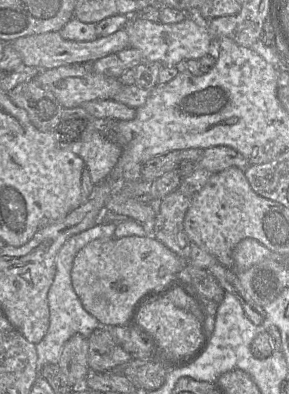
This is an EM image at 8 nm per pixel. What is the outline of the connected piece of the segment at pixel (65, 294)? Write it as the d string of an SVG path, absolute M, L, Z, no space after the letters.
M113 222L98 223L96 226L70 237L57 252L56 272L47 293L49 306L49 327L43 339L35 345L37 352L37 378L41 376L41 370L45 365L58 364L62 348L72 336L80 334L83 337L88 338L95 329L105 327L83 308L72 286L71 270L74 258L78 251L92 240L114 237L116 224L117 223Z

